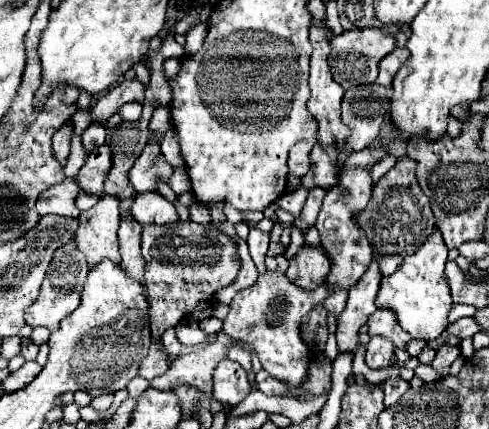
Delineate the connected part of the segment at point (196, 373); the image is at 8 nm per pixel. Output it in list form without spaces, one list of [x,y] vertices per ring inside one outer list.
[[[220,331],[214,341],[190,351],[178,355],[178,359],[172,361],[170,369],[152,379],[150,387],[158,391],[174,391],[178,385],[194,385],[206,393],[212,391],[212,373],[218,361],[226,359],[226,351],[232,347],[232,339]]]

